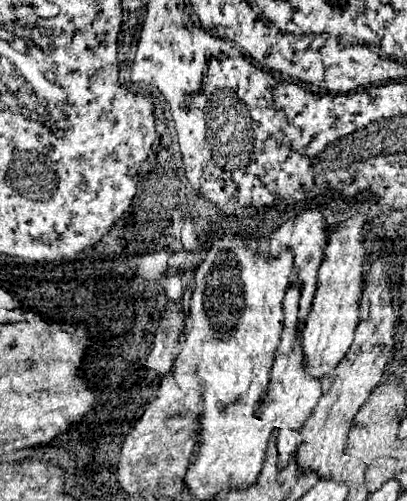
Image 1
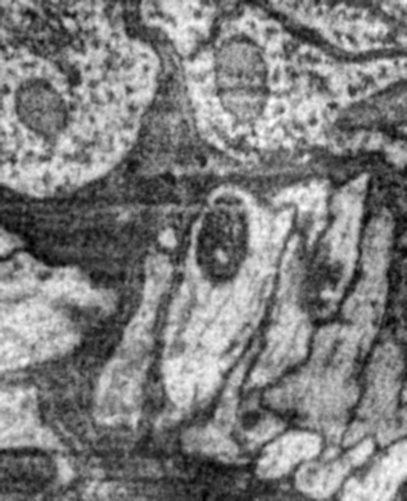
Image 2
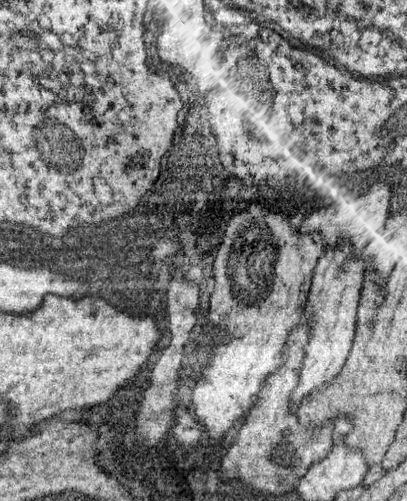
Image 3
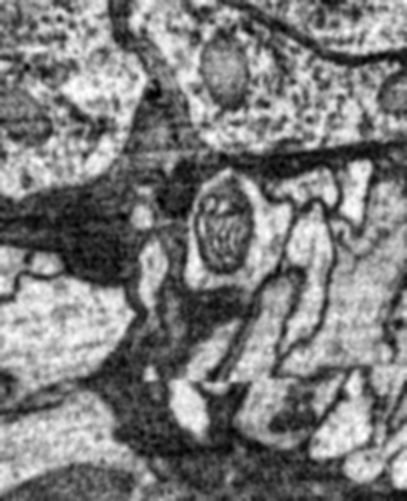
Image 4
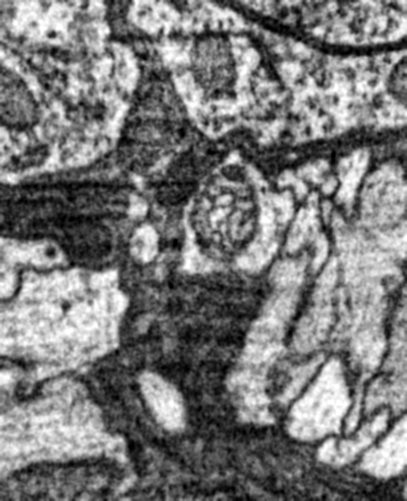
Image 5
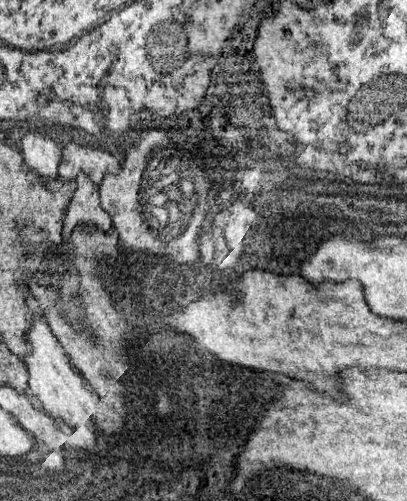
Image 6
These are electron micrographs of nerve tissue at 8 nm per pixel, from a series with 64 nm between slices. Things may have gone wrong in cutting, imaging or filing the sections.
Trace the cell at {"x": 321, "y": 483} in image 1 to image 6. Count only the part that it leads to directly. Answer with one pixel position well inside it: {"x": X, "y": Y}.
{"x": 59, "y": 386}

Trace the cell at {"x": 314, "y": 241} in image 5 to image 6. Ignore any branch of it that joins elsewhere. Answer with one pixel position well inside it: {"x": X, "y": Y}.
{"x": 84, "y": 208}

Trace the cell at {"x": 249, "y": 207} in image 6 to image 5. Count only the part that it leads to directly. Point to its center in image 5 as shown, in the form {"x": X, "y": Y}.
{"x": 144, "y": 243}

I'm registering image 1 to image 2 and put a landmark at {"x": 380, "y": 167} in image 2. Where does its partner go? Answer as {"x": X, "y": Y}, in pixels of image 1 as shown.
{"x": 379, "y": 192}

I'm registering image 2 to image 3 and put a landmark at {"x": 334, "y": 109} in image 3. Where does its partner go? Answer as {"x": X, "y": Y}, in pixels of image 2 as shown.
{"x": 323, "y": 87}

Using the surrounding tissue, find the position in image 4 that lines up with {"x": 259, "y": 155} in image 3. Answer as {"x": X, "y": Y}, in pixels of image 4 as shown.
{"x": 226, "y": 131}

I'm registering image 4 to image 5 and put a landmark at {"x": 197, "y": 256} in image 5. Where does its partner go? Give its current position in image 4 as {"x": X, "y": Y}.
{"x": 202, "y": 262}

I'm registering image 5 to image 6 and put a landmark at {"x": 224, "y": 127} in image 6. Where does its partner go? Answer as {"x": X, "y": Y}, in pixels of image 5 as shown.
{"x": 169, "y": 146}

